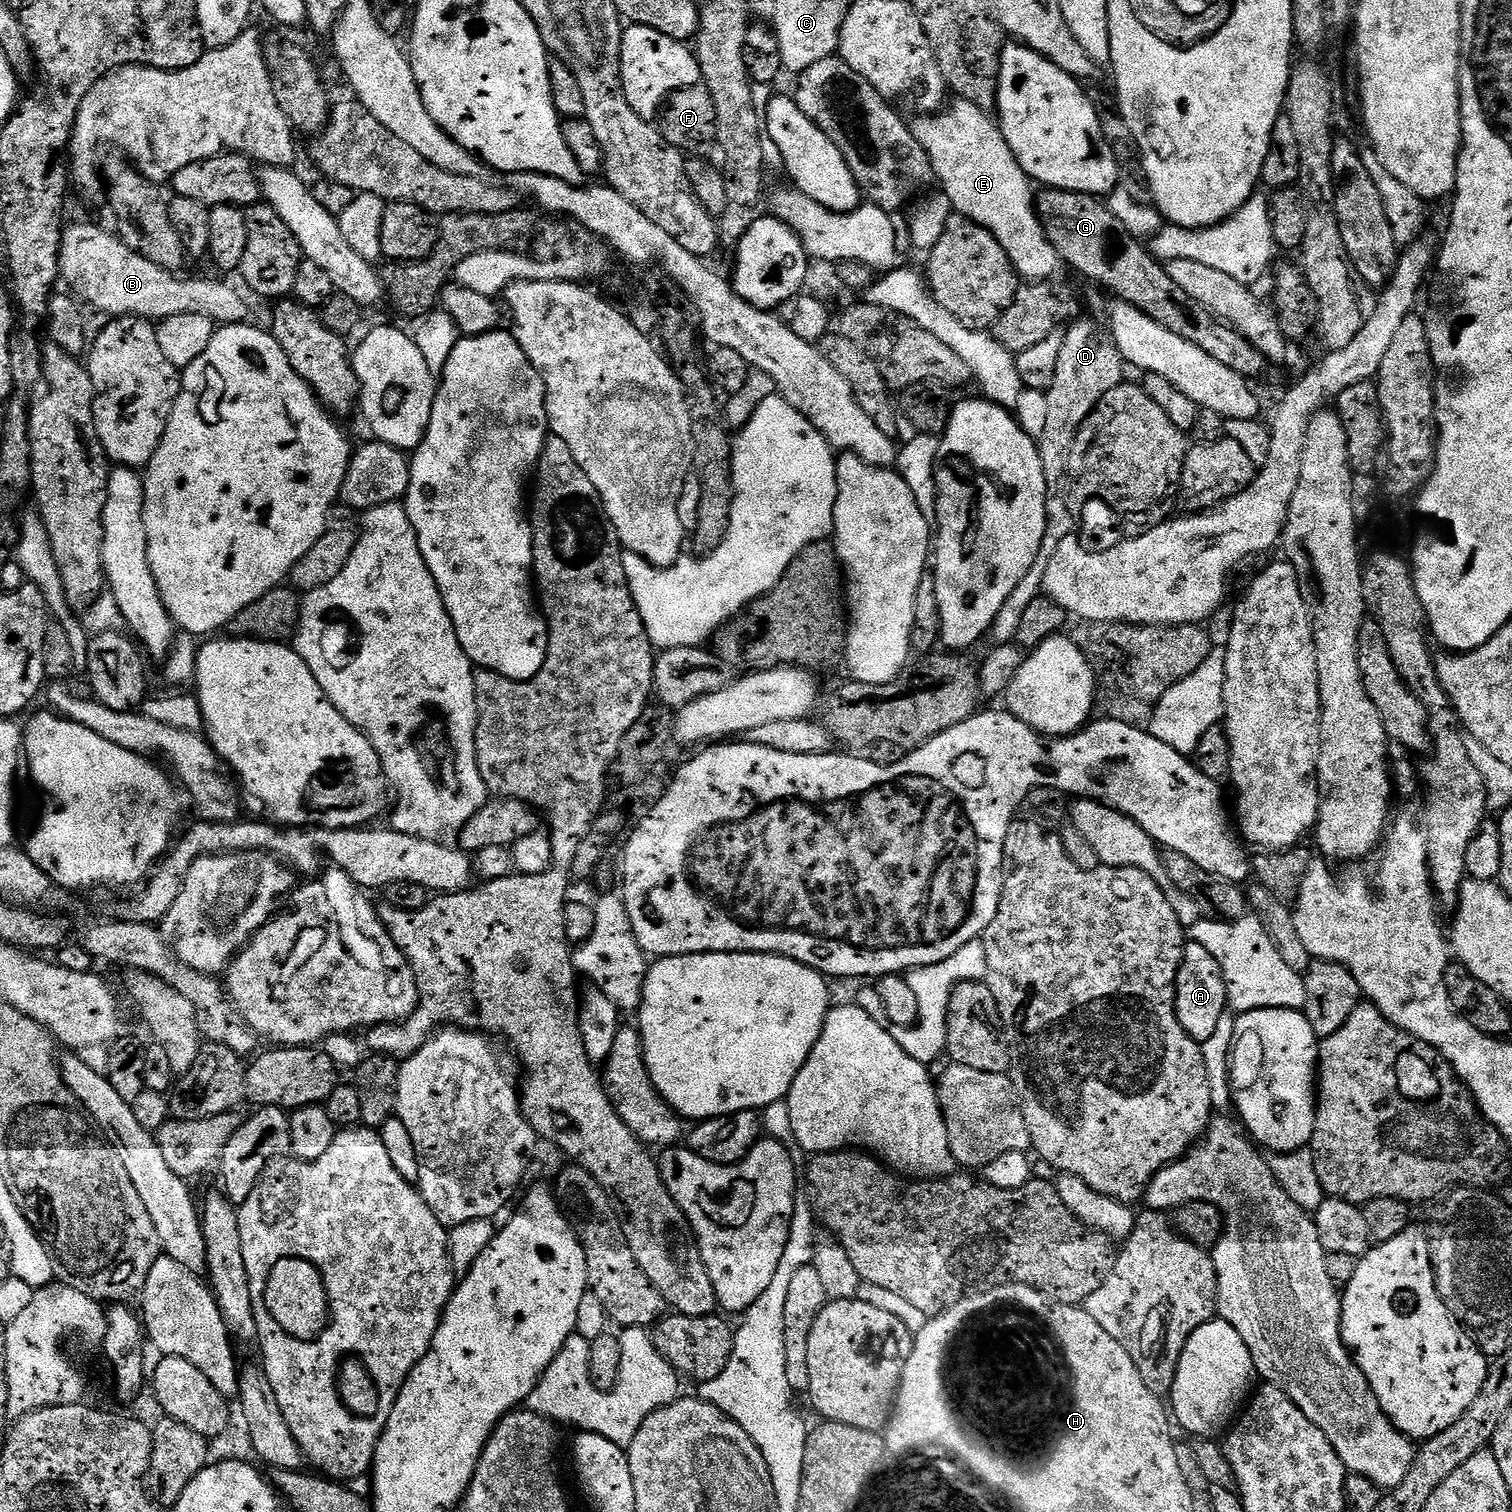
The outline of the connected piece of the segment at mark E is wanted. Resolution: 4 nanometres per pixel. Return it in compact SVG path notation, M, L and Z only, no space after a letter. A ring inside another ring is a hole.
M959 98L953 99L952 109L948 114L920 114L917 115L917 120L911 121L910 127L914 138L926 150L928 161L932 163L932 175L942 187L943 195L950 198L953 209L959 215L965 216L967 220L973 220L978 226L982 226L986 230L990 230L990 234L994 234L994 238L998 238L998 242L1002 246L1002 250L1006 250L1006 254L1010 258L1010 262L1016 267L1016 275L1024 282L1048 282L1053 279L1052 275L1055 274L1059 268L1062 268L1062 261L1058 253L1054 250L1054 246L1046 238L1044 233L1044 223L1040 221L1040 213L1037 212L1034 203L1034 192L1032 196L1032 188L1034 189L1033 181L1029 180L1028 175L1022 170L1022 166L1016 161L1016 155L1010 150L1008 143L1004 140L1004 135L1000 132L1000 125L989 113L983 112L978 106L974 106L974 102L969 100L961 100Z

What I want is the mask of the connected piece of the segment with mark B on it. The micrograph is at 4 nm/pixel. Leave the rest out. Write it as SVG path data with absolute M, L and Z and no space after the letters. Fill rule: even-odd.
M71 224L65 227L60 243L60 274L63 283L77 288L81 296L79 299L85 305L93 304L98 311L105 312L105 317L140 316L143 320L159 322L178 314L202 314L220 326L243 324L249 319L243 298L230 285L220 280L183 280L183 275L162 270L162 266L154 266L154 262L146 262L146 258L130 250L130 246L126 246L119 235L111 231L108 233L96 224Z

